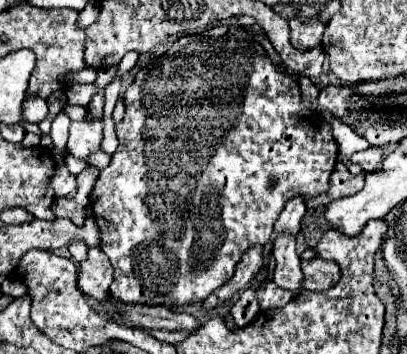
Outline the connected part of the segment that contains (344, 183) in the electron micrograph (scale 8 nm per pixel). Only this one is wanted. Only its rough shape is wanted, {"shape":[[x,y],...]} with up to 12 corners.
{"shape":[[343,163],[333,167],[329,191],[307,201],[315,209],[355,195],[365,175],[351,175]]}

